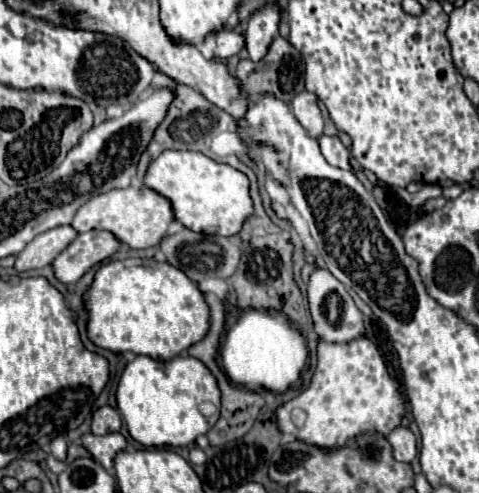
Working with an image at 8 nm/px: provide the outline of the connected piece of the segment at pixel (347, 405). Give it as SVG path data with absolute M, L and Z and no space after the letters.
M357 338L349 344L329 344L321 340L317 352L319 362L311 386L277 410L277 422L285 434L295 434L299 440L323 448L337 448L359 432L375 430L387 436L401 424L405 400L399 394L399 382L389 376L371 340Z

